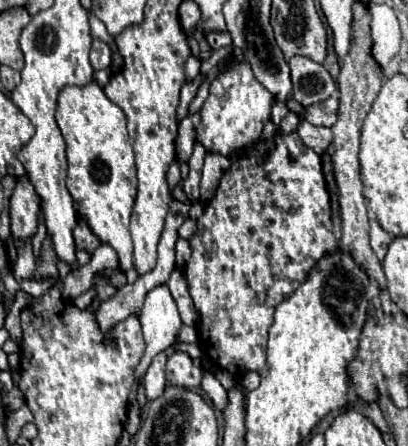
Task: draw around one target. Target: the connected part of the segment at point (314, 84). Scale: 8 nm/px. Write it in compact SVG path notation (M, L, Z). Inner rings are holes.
M307 57L291 59L291 83L295 89L295 99L303 107L325 101L335 91L335 81L329 71Z

